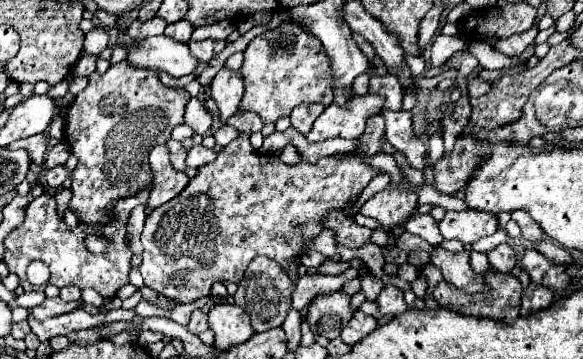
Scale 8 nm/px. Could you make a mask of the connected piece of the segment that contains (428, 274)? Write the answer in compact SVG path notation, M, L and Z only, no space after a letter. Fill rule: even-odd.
M427 264L421 267L420 275L425 277L428 283L428 288L426 292L428 292L428 297L429 296L431 297L433 293L433 289L435 288L435 285L437 285L437 283L443 280L442 273L434 265Z

